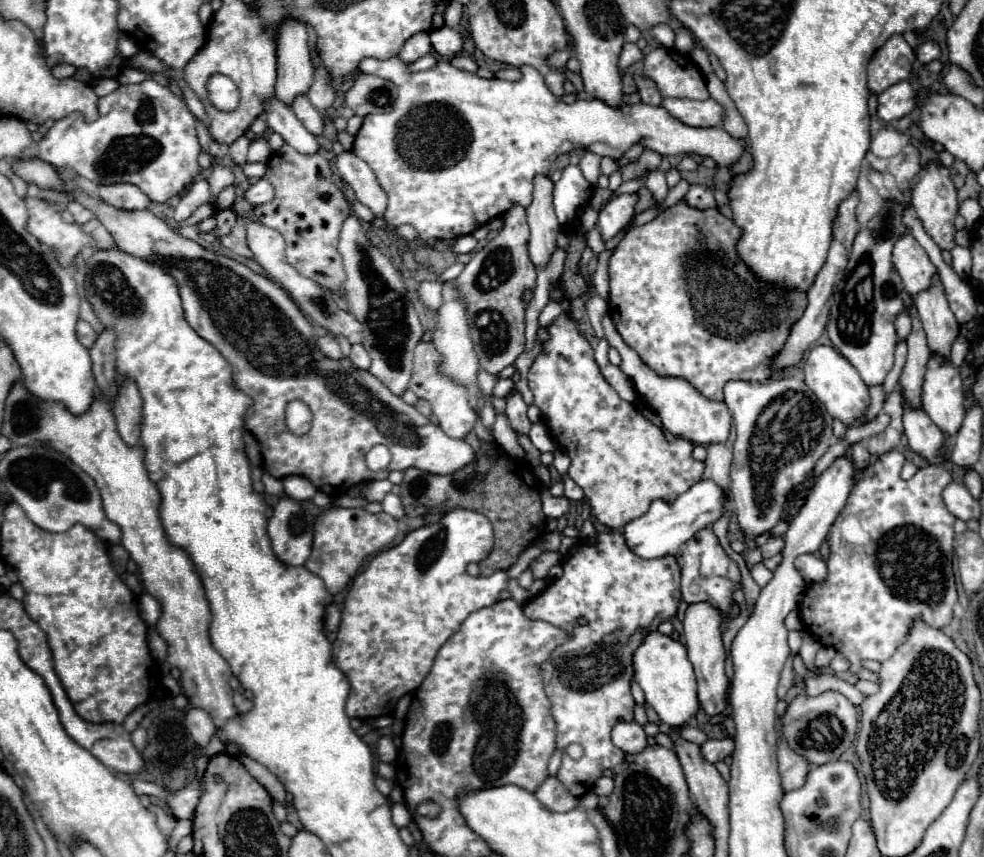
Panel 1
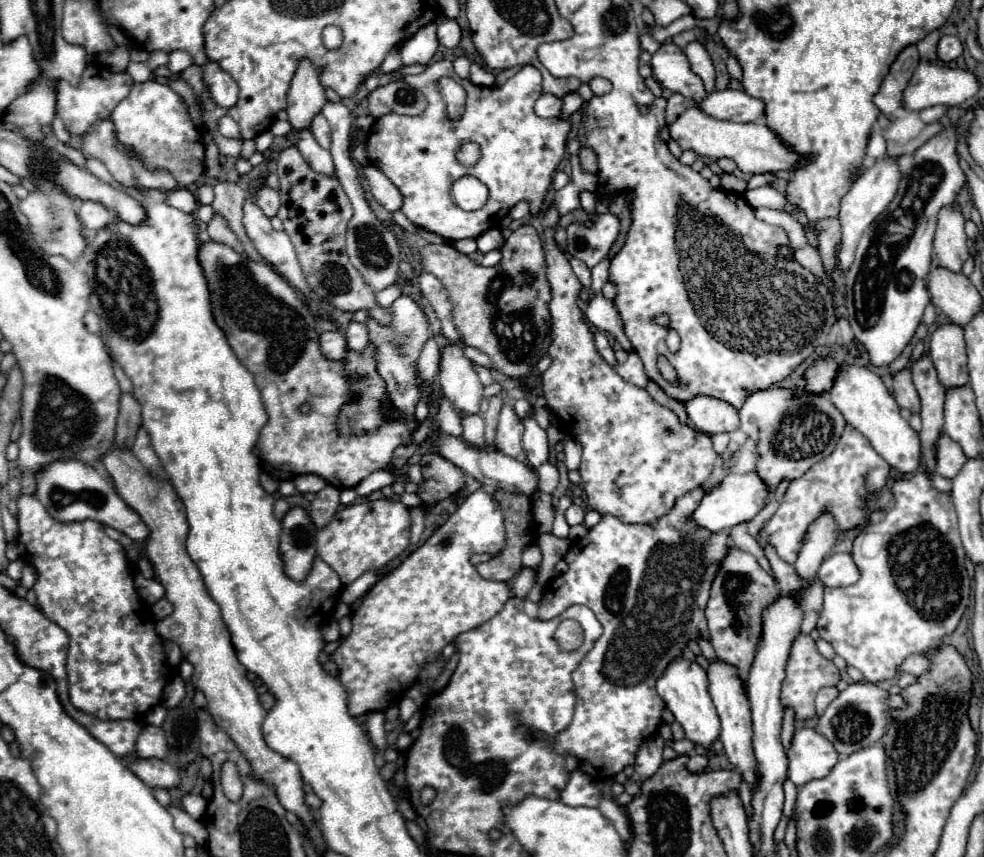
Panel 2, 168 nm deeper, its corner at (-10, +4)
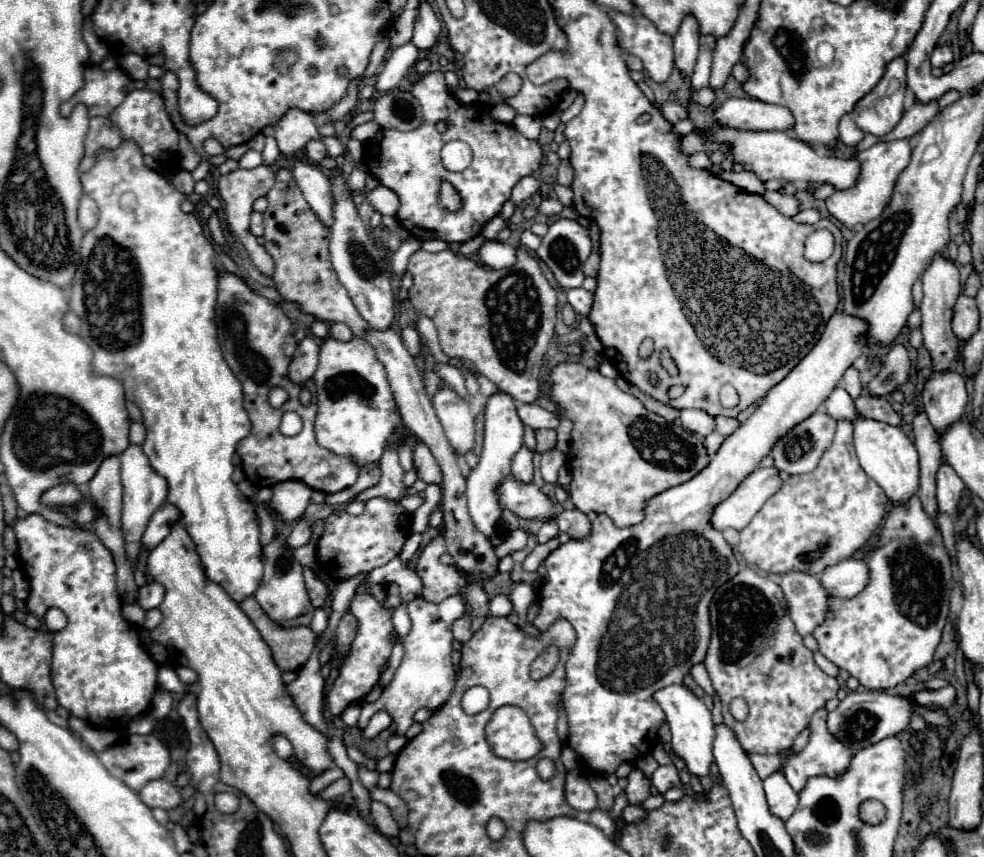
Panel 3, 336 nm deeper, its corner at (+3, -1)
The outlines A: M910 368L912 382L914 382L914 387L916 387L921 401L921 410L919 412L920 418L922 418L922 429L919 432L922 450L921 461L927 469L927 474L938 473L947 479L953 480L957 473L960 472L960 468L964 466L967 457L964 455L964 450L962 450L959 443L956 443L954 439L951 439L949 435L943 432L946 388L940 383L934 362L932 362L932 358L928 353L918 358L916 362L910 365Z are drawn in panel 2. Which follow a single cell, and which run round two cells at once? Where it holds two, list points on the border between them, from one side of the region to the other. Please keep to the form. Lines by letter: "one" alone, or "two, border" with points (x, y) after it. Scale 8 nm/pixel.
A: two, border (943, 433), (934, 444), (935, 472)

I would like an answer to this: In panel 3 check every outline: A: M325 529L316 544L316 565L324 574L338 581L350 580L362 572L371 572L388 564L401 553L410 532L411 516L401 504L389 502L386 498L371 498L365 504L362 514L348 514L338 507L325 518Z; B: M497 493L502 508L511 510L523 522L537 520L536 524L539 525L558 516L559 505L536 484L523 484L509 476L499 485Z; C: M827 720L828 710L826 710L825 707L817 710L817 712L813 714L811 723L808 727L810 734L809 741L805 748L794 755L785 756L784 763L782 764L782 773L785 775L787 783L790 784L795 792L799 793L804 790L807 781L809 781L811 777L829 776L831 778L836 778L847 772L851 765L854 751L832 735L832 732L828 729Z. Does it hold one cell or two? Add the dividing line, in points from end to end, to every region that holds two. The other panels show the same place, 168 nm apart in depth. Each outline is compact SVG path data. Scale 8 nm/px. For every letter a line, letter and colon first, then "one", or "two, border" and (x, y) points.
A: one
B: one
C: one

